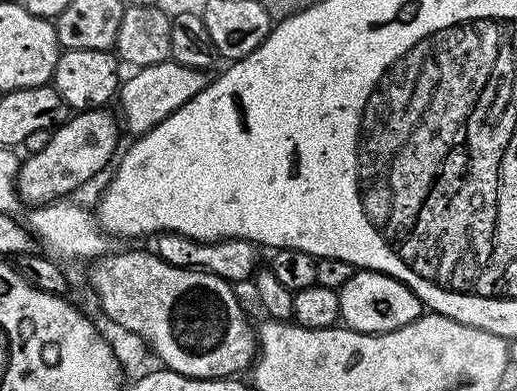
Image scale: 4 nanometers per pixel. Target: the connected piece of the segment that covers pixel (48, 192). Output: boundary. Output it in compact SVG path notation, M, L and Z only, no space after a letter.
M111 109L81 110L48 134L48 143L38 152L28 154L21 161L16 174L16 197L28 208L49 206L72 196L95 174L100 174L117 157L116 145L120 142L122 126Z

